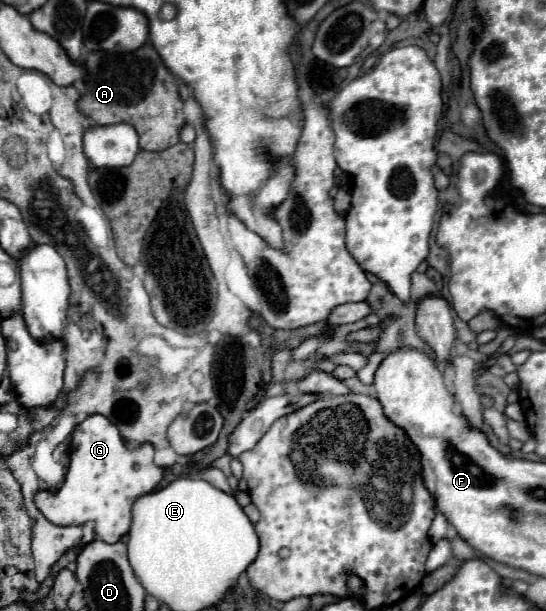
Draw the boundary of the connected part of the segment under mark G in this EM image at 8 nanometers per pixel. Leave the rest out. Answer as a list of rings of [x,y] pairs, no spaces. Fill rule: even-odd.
[[[104,415],[86,417],[72,433],[68,447],[70,465],[60,489],[38,491],[36,507],[54,525],[94,525],[98,539],[116,543],[130,529],[132,503],[162,481],[166,469],[154,463],[154,447],[150,443],[130,447],[116,425]]]

